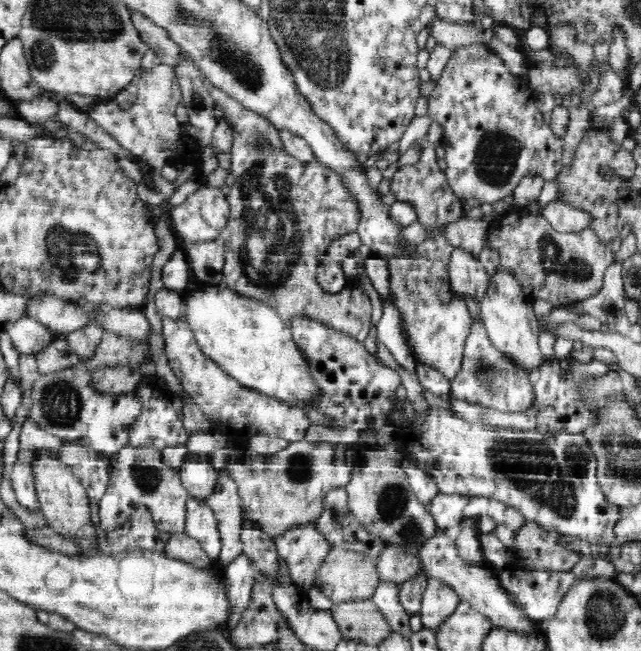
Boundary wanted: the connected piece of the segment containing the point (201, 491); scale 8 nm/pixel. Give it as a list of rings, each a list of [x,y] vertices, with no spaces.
[[[192,456],[184,462],[179,471],[189,495],[206,501],[216,494],[221,471],[212,467],[208,459],[194,460]]]

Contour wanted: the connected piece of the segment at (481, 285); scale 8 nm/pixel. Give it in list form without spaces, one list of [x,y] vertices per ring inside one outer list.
[[[456,250],[454,258],[449,262],[450,279],[454,293],[464,294],[474,302],[481,302],[490,290],[491,278],[486,274],[482,263],[463,250]]]

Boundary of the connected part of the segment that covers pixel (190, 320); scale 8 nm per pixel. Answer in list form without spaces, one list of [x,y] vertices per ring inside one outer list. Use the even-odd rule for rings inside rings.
[[[200,285],[200,289],[190,294],[183,294],[182,319],[184,325],[188,325],[192,337],[194,337],[200,351],[216,363],[226,374],[236,379],[247,389],[256,389],[281,400],[292,402],[294,405],[302,401],[312,402],[312,385],[310,385],[310,374],[300,350],[297,350],[293,342],[291,329],[284,325],[284,321],[276,311],[264,303],[238,295],[236,292],[220,285]]]

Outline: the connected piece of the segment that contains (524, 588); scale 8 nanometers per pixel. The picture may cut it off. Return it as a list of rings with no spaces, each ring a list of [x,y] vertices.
[[[505,567],[498,579],[500,584],[507,590],[507,593],[516,601],[516,604],[524,610],[526,616],[535,622],[539,622],[552,618],[557,613],[563,596],[568,594],[576,578],[573,573],[530,572],[526,571],[526,569]]]

